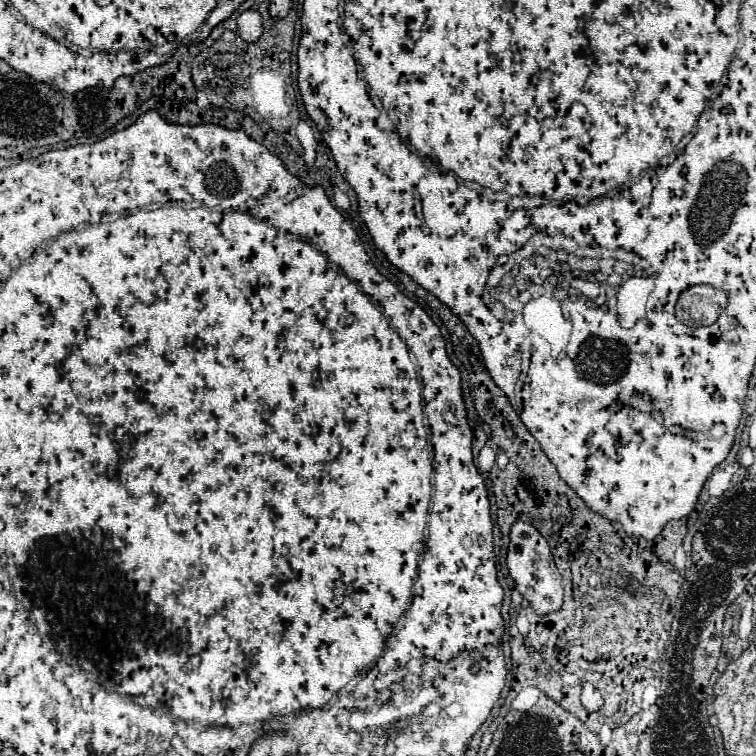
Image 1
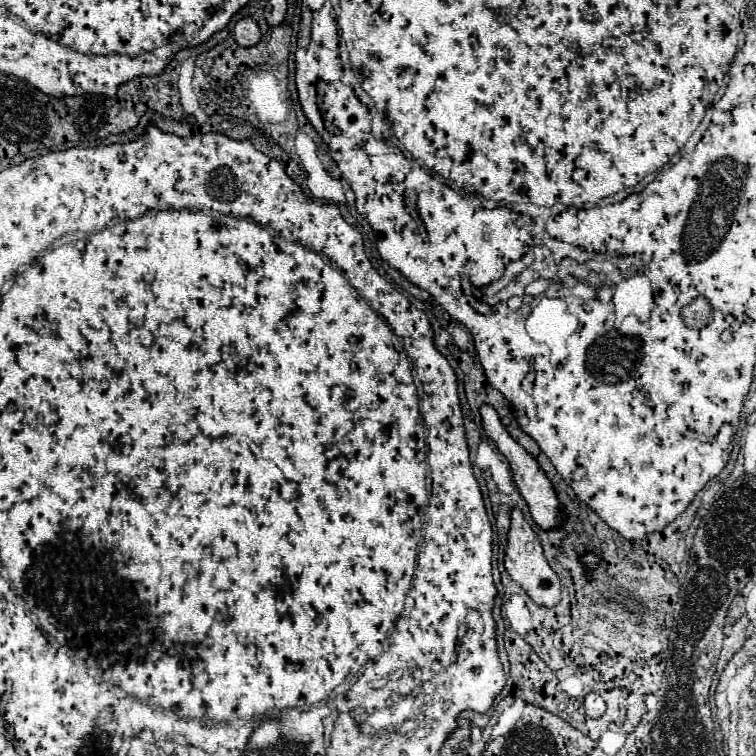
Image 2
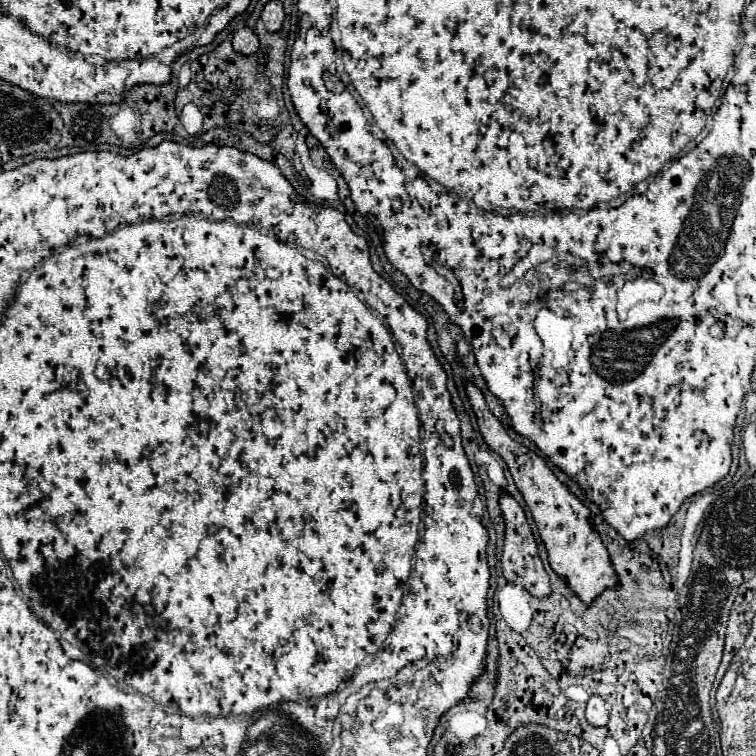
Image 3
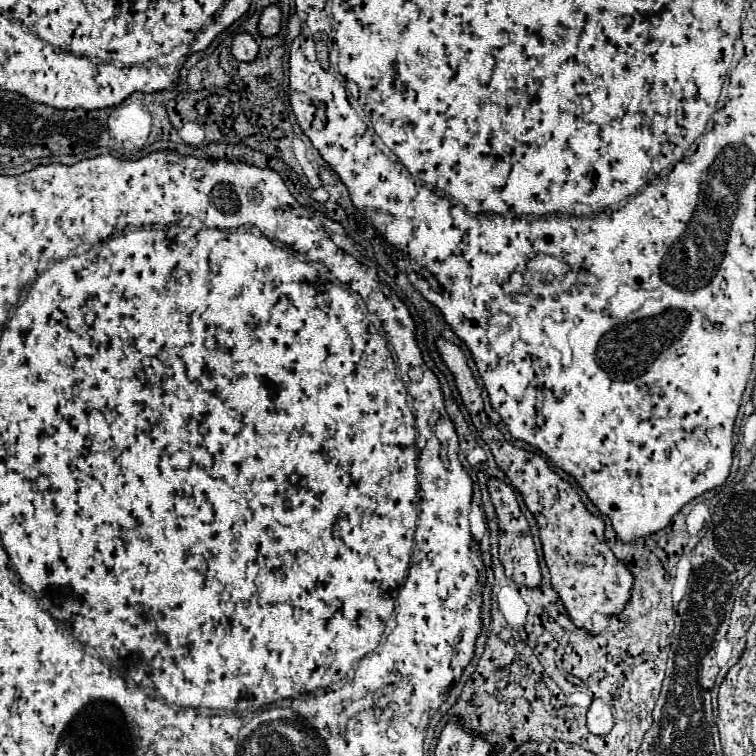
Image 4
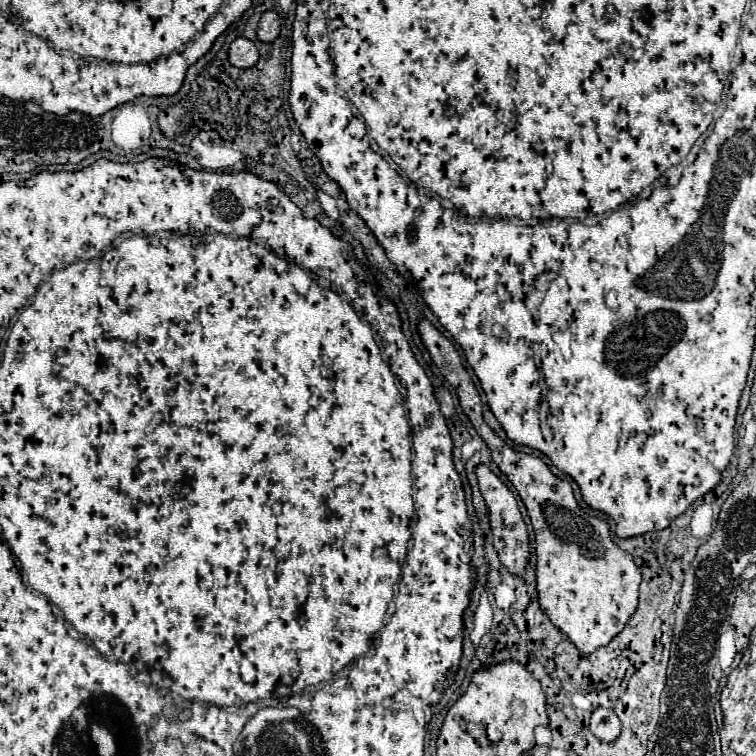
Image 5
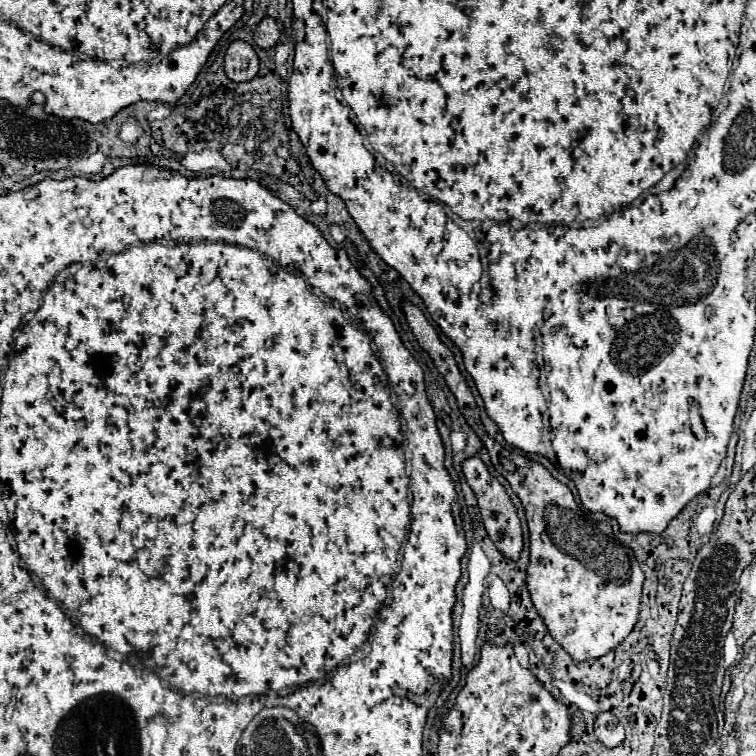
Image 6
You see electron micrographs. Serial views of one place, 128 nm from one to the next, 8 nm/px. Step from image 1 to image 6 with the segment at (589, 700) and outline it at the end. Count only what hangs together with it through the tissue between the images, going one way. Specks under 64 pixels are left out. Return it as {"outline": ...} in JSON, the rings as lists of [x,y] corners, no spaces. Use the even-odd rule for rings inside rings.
{"outline":[[[600,712],[594,722],[594,734],[604,746],[614,748],[624,740],[624,726],[618,722],[614,714]]]}

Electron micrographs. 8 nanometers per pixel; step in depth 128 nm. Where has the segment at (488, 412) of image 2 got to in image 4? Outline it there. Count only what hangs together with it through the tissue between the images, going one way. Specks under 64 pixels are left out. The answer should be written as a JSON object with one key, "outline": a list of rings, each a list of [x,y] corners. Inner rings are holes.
{"outline":[[[438,338],[436,346],[438,346],[438,352],[440,352],[444,364],[450,368],[450,372],[456,378],[456,386],[460,390],[462,402],[468,408],[476,430],[480,432],[482,440],[490,446],[496,464],[510,478],[514,488],[522,494],[526,508],[534,514],[534,518],[538,522],[544,560],[546,560],[550,576],[552,576],[552,588],[560,594],[560,600],[564,602],[568,616],[574,620],[574,624],[578,628],[590,630],[590,626],[592,626],[590,618],[594,612],[602,612],[606,616],[622,612],[630,598],[632,574],[630,574],[628,566],[624,562],[620,562],[608,548],[608,544],[604,540],[604,522],[598,516],[588,512],[588,508],[582,504],[578,492],[572,490],[572,486],[568,482],[564,482],[558,474],[554,474],[540,454],[512,446],[502,436],[502,432],[494,424],[490,424],[488,416],[484,414],[484,406],[482,406],[482,390],[478,388],[468,364],[466,364],[464,352],[444,338]]]}

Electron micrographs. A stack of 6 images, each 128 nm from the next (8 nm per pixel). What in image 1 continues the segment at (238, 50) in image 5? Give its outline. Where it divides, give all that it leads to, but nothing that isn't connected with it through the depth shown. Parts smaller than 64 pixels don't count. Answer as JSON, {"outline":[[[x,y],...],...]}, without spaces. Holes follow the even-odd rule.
{"outline":[[[246,10],[238,16],[238,32],[242,40],[246,42],[256,42],[262,34],[262,16],[258,10]]]}

